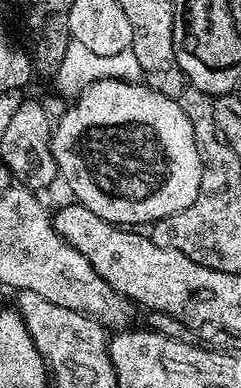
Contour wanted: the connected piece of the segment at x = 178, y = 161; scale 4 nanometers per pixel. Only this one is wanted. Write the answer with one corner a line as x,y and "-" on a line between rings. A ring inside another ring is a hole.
104,80
103,82
93,82
71,102
74,103
63,112
62,119
59,122
57,119
56,125
53,127
50,151
54,153
54,162
58,165
61,181
66,181
67,188
74,193
73,201
77,205
88,208
88,212
96,212
96,216
100,216
105,222
113,222
115,227
138,228
141,227
138,226
141,222
147,222
147,224
156,223
161,218
172,216
176,212
188,208
188,204
195,202
200,194
202,161
196,148
192,124
188,120
188,116
184,116
184,111
180,109
180,104
176,104
176,100
168,100
168,96
164,96
150,86
139,84
138,82

